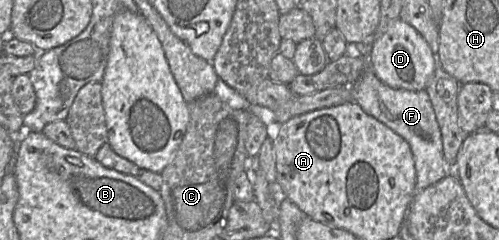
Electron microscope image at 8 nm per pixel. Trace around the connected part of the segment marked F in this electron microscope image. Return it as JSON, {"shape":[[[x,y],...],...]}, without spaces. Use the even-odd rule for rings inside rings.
{"shape":[[[369,68],[350,86],[350,89],[352,101],[409,144],[416,170],[415,194],[439,182],[452,172],[452,166],[444,158],[441,131],[425,90],[411,91],[391,88],[379,80]]]}

